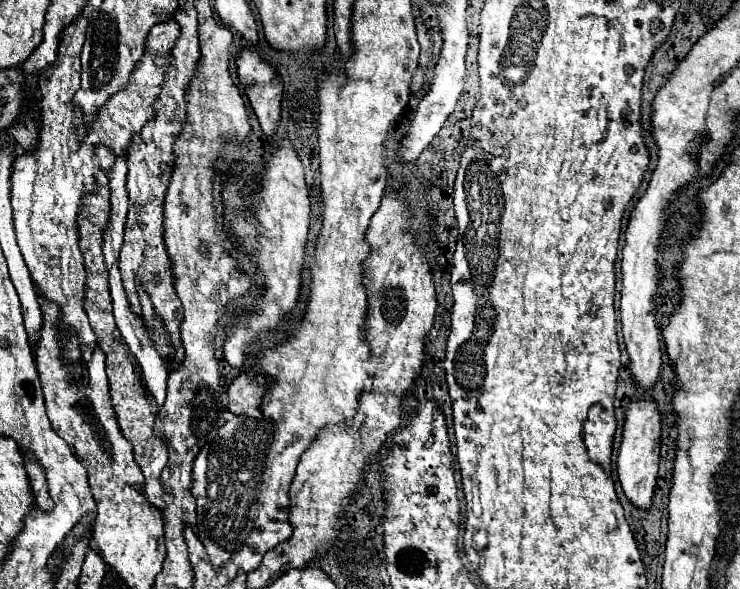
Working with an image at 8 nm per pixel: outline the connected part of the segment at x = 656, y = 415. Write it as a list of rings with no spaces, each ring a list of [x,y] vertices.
[[[637,399],[625,407],[625,423],[623,423],[623,439],[617,457],[617,475],[623,485],[629,501],[639,509],[651,507],[651,497],[657,481],[659,467],[659,451],[661,451],[661,413],[657,409],[655,399]]]

